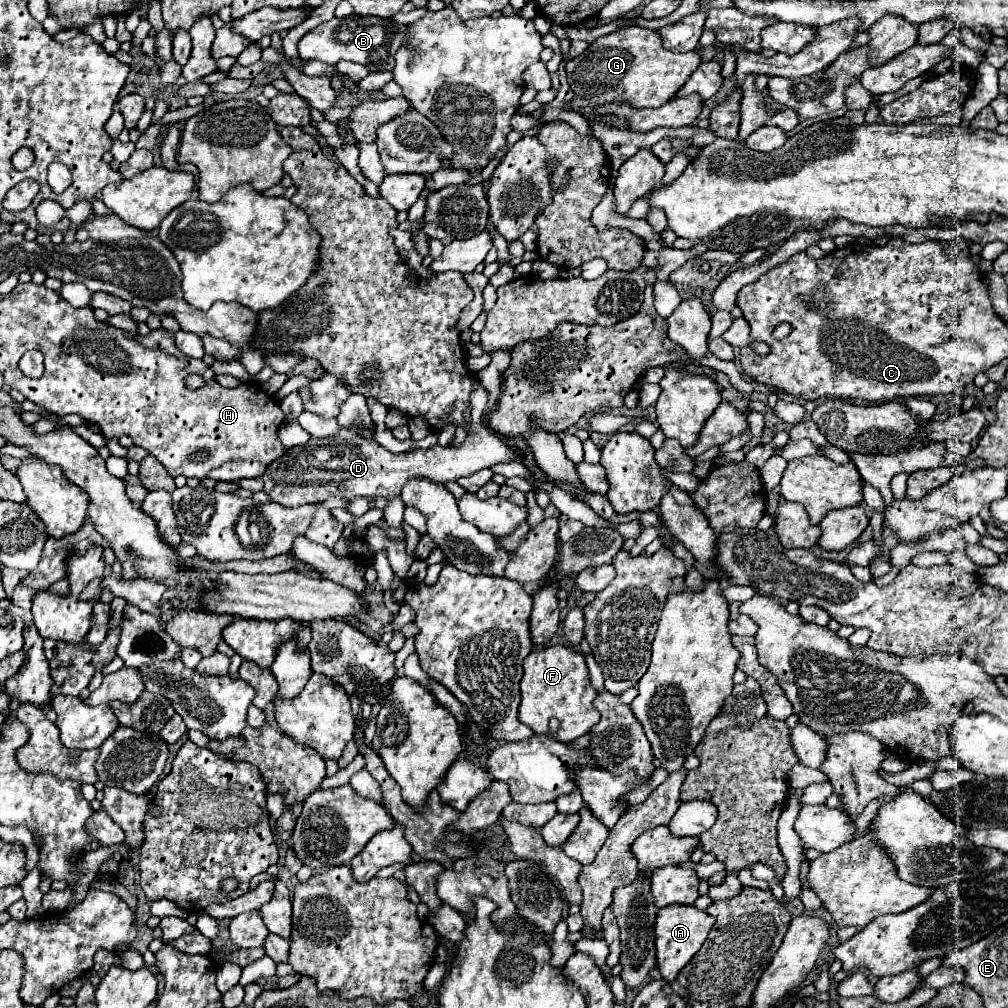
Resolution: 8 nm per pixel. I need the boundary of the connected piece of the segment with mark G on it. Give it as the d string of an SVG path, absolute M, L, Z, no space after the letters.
M630 26L594 40L582 56L570 60L566 66L566 80L576 96L596 106L620 102L632 104L634 108L654 108L666 104L674 94L688 96L692 92L698 92L702 100L712 98L722 86L722 66L716 60L702 62L700 66L698 64L698 52L670 52L662 46L658 32Z

